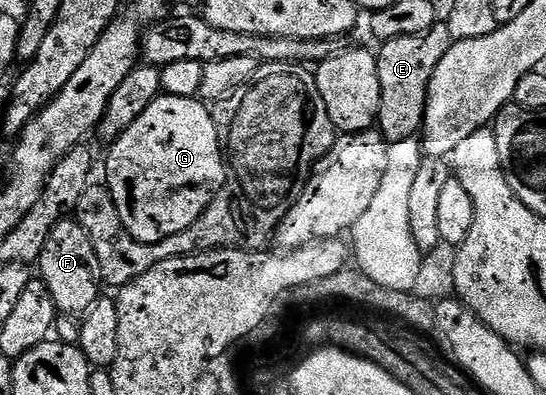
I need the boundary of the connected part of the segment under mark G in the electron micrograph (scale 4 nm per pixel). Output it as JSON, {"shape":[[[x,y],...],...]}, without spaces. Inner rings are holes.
{"shape":[[[162,94],[144,108],[140,120],[136,120],[128,132],[121,134],[109,150],[104,185],[116,204],[116,212],[120,212],[124,228],[137,242],[144,244],[156,244],[196,224],[226,182],[228,171],[222,156],[222,145],[218,142],[214,116],[207,103],[198,98]]]}

